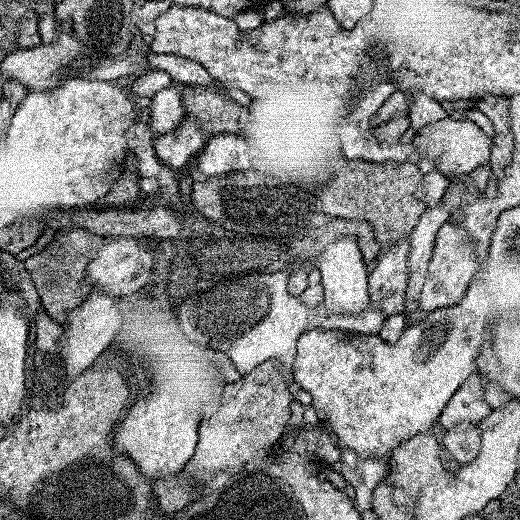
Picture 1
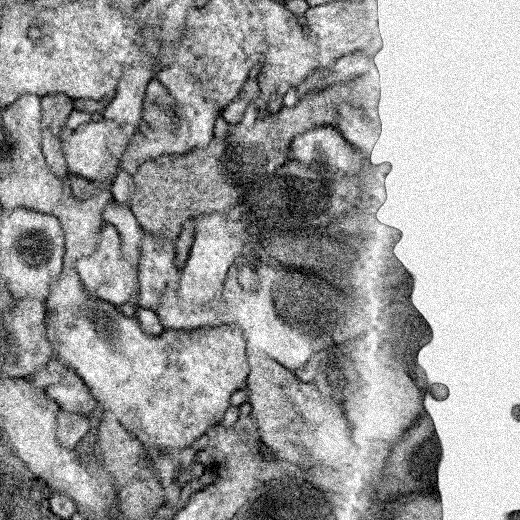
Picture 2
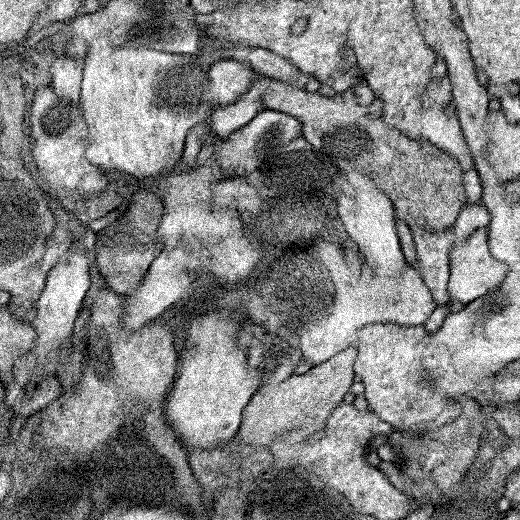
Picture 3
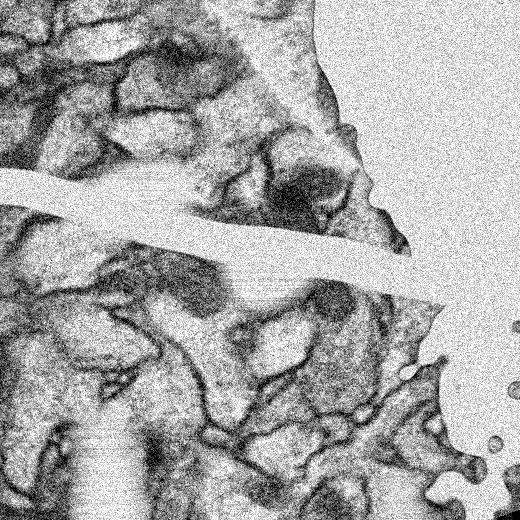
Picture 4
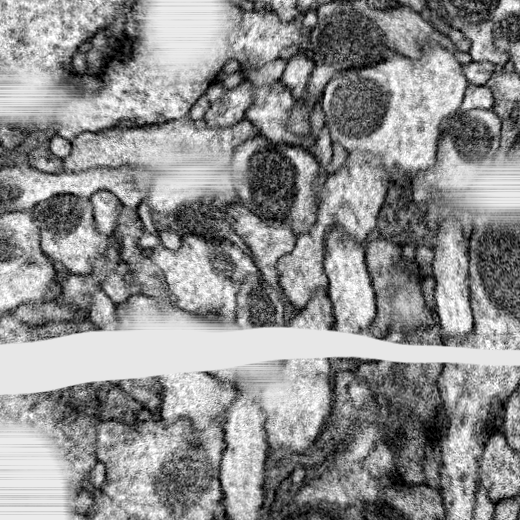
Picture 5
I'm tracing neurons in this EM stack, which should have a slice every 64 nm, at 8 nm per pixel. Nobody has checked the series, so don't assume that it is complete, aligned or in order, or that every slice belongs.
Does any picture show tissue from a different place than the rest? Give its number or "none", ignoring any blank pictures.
none

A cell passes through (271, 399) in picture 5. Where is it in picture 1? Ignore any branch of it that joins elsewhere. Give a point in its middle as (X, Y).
(160, 436)

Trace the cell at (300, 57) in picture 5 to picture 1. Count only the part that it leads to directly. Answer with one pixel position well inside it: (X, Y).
(166, 110)

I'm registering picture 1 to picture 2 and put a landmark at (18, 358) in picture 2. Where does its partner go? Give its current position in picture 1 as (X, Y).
(518, 375)

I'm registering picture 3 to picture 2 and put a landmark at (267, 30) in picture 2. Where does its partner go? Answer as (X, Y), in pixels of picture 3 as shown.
(342, 19)

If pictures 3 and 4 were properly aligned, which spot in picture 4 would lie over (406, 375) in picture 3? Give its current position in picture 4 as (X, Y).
(153, 426)

